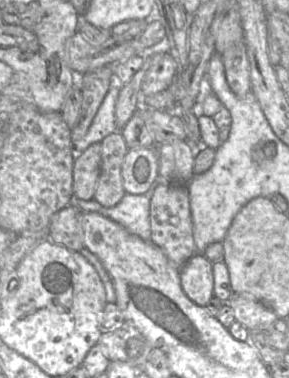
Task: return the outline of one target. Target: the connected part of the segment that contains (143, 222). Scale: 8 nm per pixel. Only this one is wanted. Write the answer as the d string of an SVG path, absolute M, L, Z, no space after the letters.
M158 178L147 192L140 195L125 194L121 201L111 208L106 208L95 200L73 199L73 203L82 212L96 212L123 226L129 233L145 241L151 241L150 201L155 188L161 183Z

